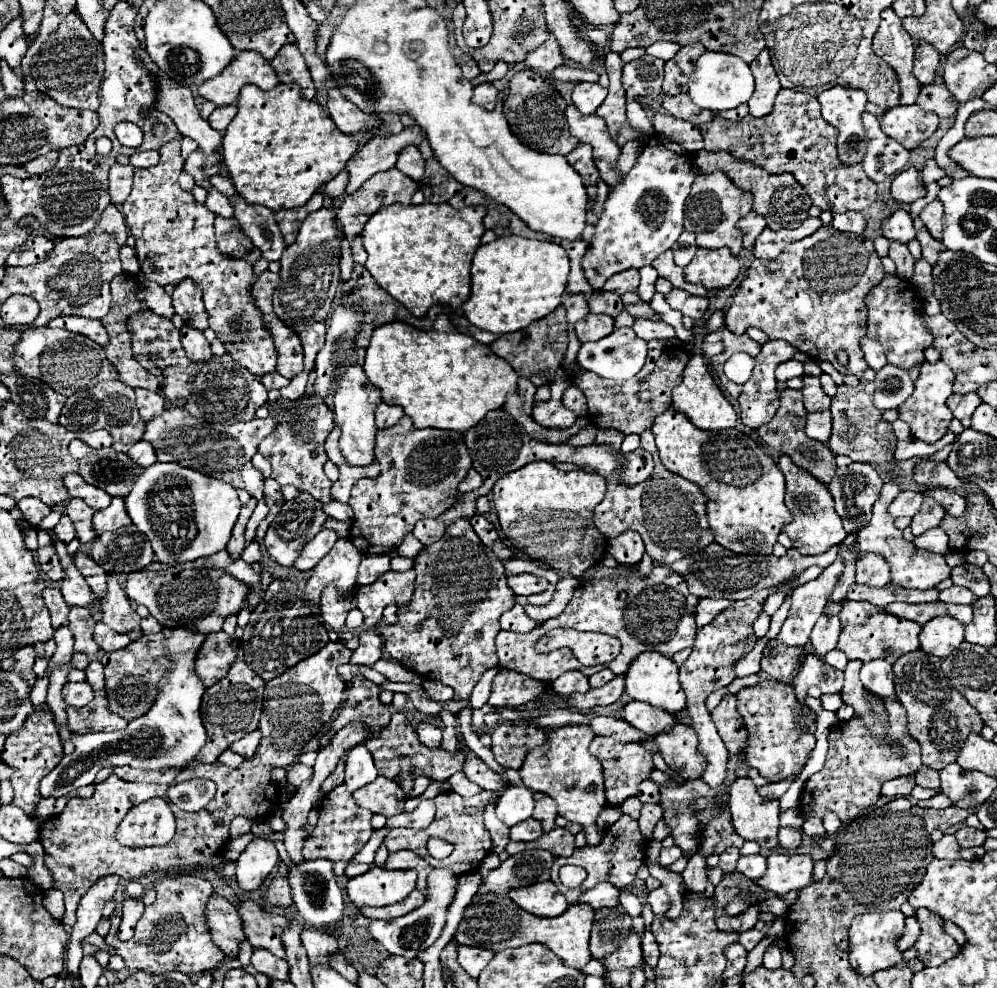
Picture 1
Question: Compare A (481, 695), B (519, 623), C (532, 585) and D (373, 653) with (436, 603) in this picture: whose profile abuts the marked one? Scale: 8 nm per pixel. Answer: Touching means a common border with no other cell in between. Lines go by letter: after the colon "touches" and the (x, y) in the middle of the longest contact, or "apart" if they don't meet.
A: touches (479, 679)
B: touches (502, 614)
C: touches (510, 587)
D: touches (380, 637)

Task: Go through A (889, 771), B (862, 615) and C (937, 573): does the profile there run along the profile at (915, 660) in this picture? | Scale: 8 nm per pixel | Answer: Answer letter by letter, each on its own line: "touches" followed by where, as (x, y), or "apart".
A: touches (919, 746)
B: touches (905, 654)
C: apart

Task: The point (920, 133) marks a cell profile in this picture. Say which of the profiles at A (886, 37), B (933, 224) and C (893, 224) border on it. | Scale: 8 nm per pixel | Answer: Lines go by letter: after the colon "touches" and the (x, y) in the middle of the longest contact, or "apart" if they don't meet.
A: touches (908, 104)
B: apart
C: apart

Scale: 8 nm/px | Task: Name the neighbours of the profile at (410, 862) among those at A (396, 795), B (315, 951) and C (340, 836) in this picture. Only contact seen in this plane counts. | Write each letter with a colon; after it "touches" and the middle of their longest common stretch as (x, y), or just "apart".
A: apart
B: apart
C: apart

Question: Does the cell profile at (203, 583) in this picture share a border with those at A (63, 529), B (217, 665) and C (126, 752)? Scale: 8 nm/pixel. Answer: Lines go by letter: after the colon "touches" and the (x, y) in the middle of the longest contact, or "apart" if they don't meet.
A: apart
B: touches (213, 631)
C: touches (186, 630)

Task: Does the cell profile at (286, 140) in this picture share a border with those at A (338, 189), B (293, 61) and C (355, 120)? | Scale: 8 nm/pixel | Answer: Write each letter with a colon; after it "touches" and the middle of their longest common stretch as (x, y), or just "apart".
A: touches (335, 176)
B: touches (300, 89)
C: touches (337, 126)

